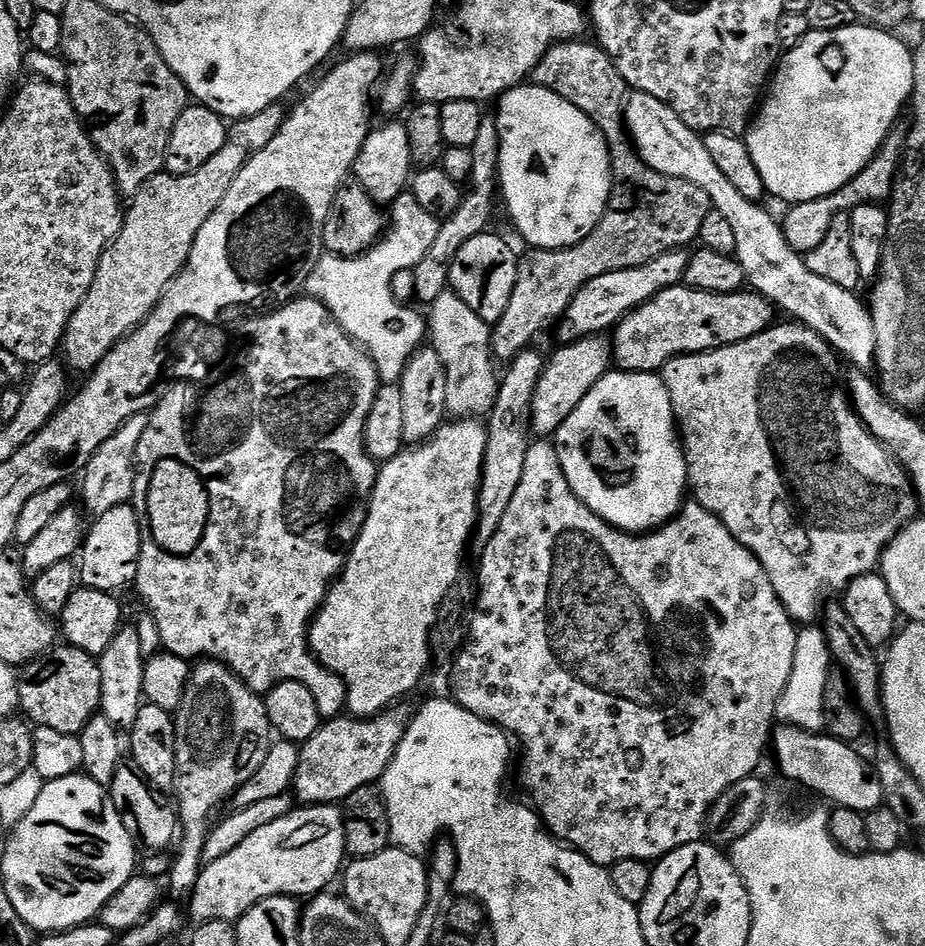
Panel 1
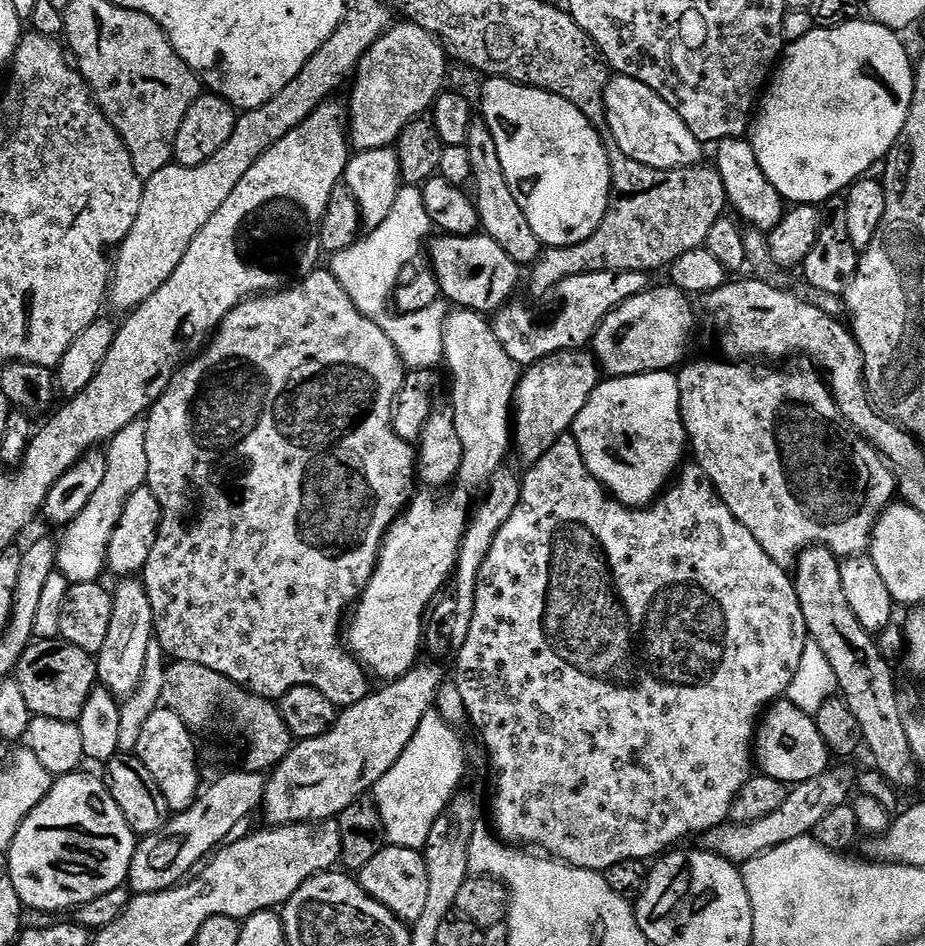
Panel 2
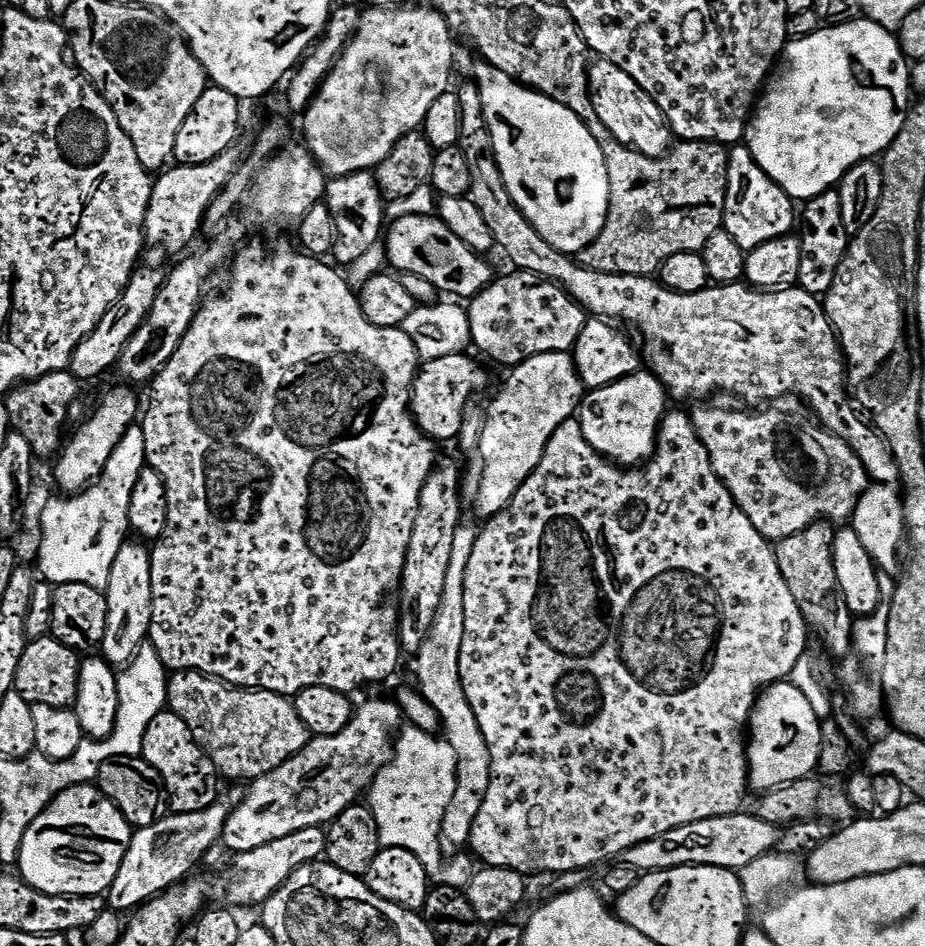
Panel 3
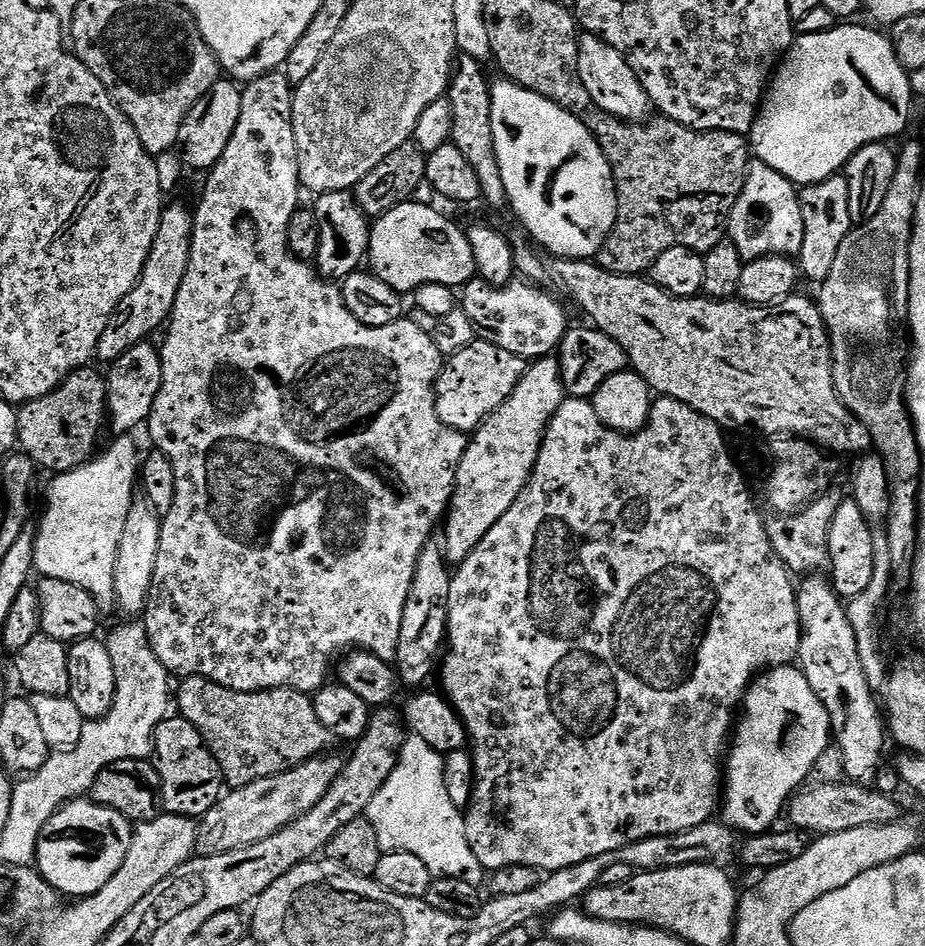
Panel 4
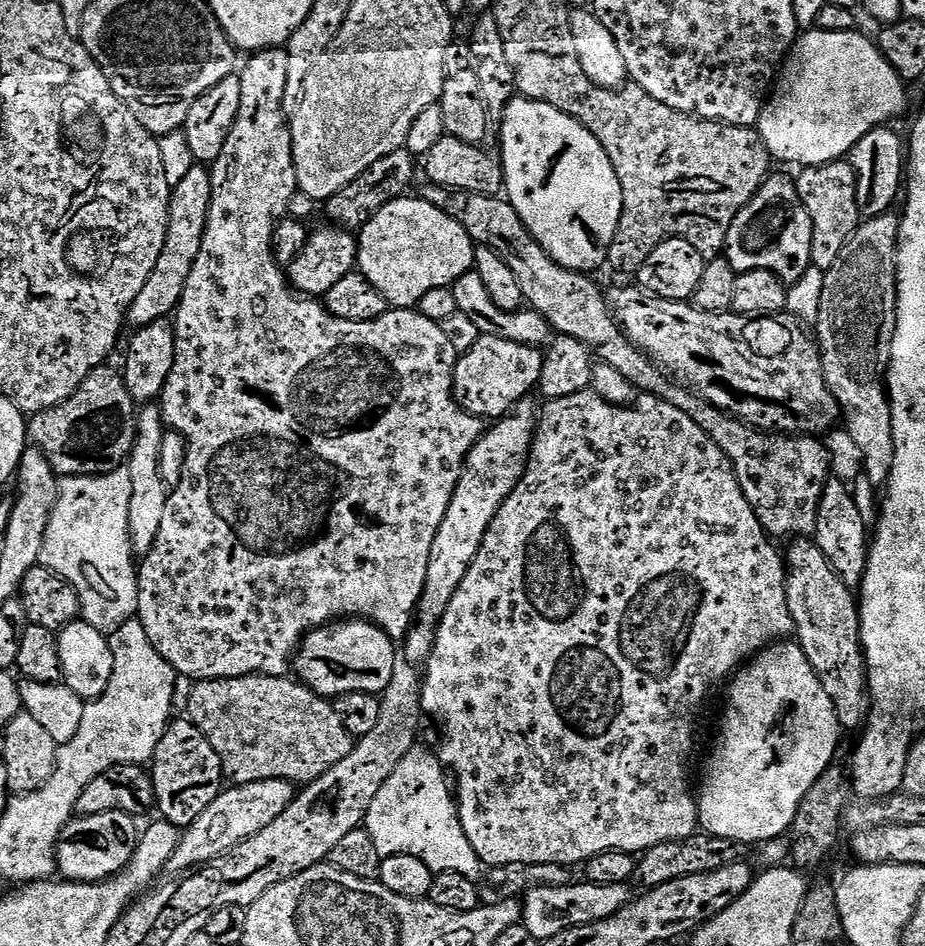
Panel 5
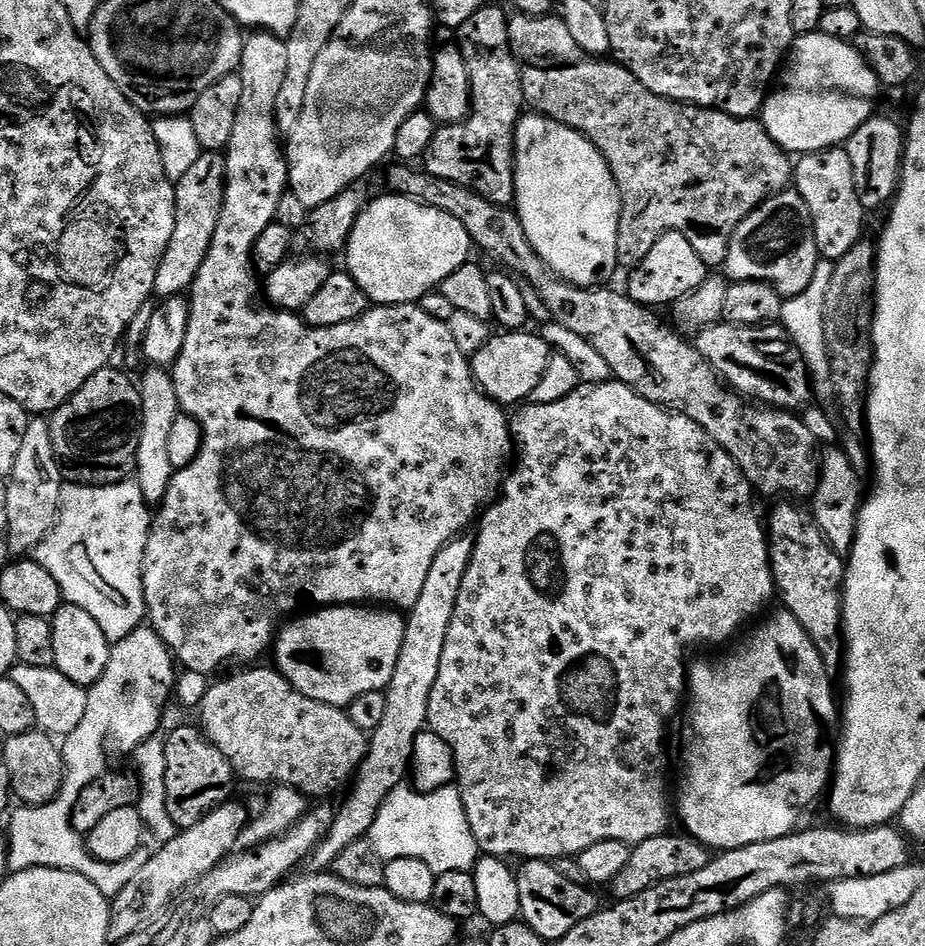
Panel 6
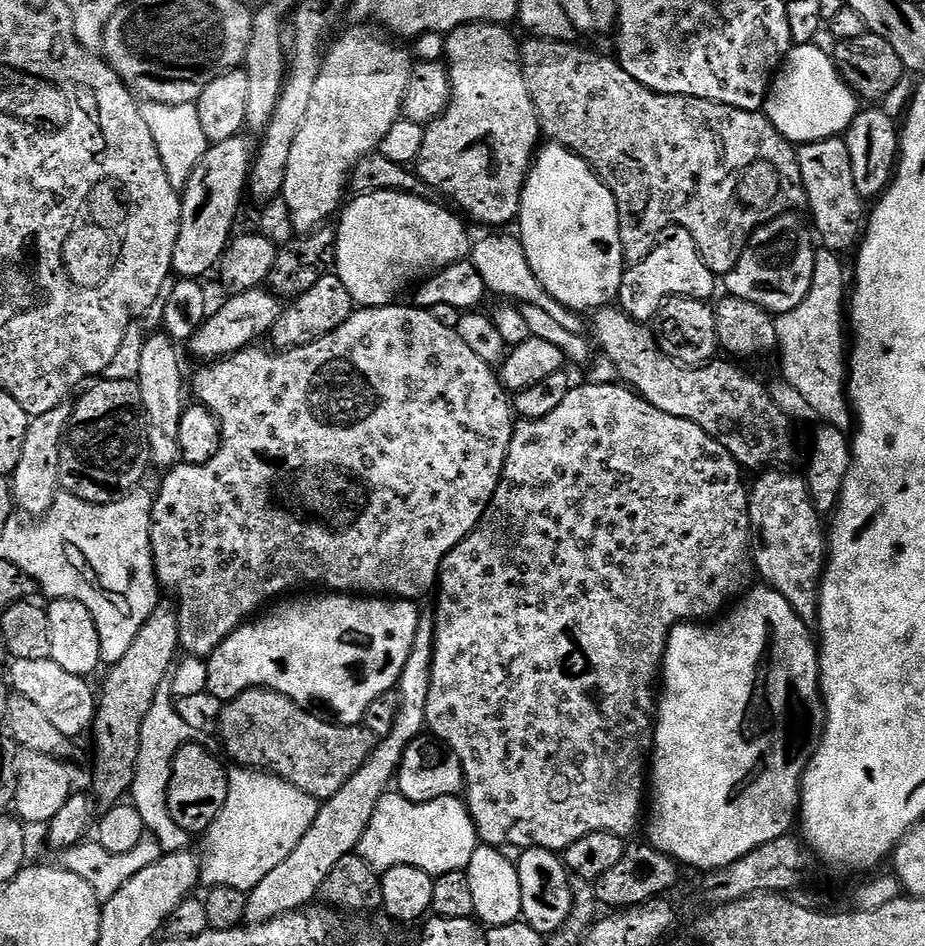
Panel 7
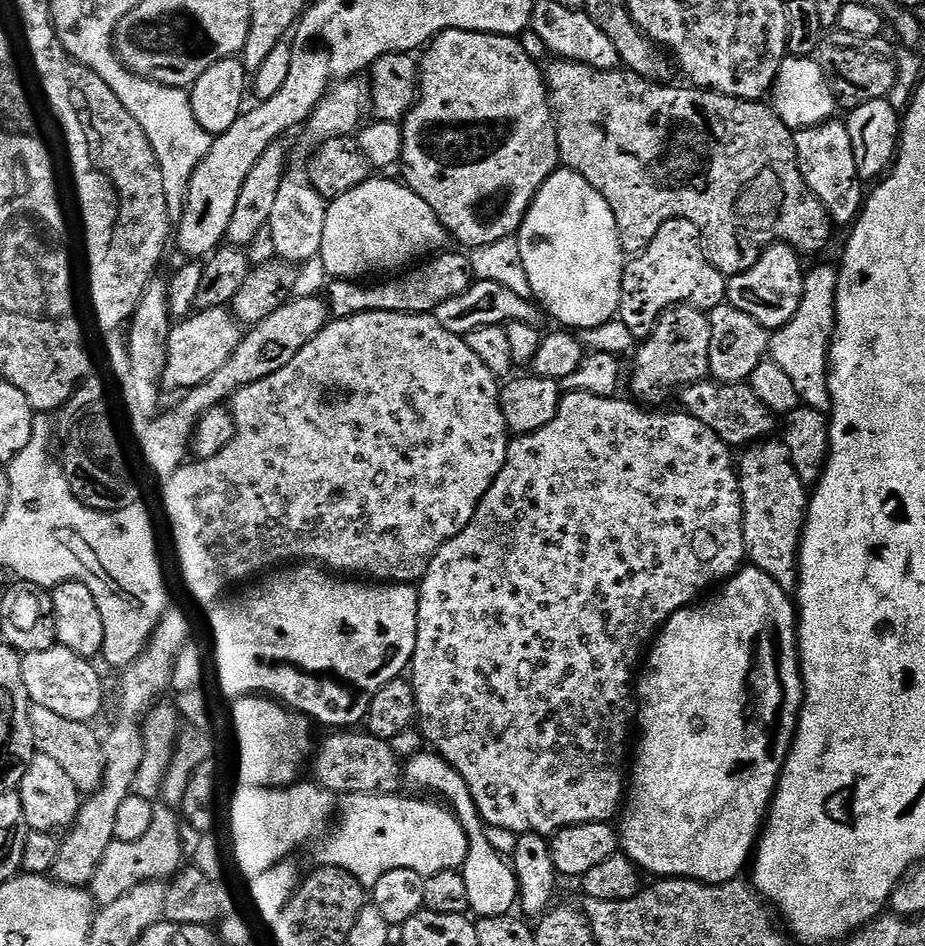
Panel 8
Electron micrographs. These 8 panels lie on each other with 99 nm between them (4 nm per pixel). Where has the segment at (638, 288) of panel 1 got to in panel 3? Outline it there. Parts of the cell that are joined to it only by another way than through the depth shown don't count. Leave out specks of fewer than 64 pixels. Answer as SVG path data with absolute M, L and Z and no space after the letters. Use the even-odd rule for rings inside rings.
M509 271L509 276L497 275L491 284L467 301L468 321L472 344L480 347L492 359L500 364L515 366L526 362L526 358L534 358L534 354L554 354L555 352L572 352L578 338L590 318L575 298L554 282L542 278L538 274Z

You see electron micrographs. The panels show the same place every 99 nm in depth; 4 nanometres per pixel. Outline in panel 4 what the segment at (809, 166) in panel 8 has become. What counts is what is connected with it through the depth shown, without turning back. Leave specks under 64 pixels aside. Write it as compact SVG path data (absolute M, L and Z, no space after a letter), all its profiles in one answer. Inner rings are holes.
M837 174L817 184L806 184L799 189L802 206L802 250L798 257L800 275L805 281L813 280L816 286L824 283L834 266L838 246L846 242L854 227L850 218L850 186L847 175Z

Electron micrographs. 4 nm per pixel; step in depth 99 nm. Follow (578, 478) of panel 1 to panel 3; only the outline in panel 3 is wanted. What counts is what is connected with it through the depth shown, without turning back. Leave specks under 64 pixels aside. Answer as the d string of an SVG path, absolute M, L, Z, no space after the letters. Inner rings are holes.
M641 370L605 388L591 389L580 402L580 429L599 456L621 466L640 466L656 453L658 429L669 407L668 400L664 383L651 371Z

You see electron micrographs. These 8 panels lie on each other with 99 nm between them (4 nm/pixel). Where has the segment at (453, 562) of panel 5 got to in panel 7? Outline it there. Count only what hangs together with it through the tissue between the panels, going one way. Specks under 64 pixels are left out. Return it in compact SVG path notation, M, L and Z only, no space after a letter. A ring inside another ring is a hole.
M432 614L421 615L418 622L418 634L414 634L414 646L410 650L410 658L406 658L406 666L402 666L398 691L398 718L394 718L394 726L390 726L390 734L386 734L377 743L375 750L362 762L362 766L334 794L323 801L320 808L315 809L306 834L302 834L302 842L290 850L290 858L286 858L258 886L248 893L246 921L248 924L265 924L267 920L278 918L287 912L301 911L319 897L326 878L330 878L330 870L342 862L342 858L353 855L360 847L362 834L366 834L366 826L370 826L370 818L374 818L374 810L378 802L393 787L403 754L408 744L419 736L425 735L428 719L426 718L426 702L430 698L430 678L434 662L434 646L436 645L436 617Z

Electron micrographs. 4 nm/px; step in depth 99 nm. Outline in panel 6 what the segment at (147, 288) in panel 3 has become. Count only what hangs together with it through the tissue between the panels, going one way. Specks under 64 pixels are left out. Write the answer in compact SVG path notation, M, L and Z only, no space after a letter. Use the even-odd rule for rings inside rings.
M204 152L190 166L190 171L176 185L176 221L174 234L170 238L170 246L166 246L166 254L162 254L162 262L158 266L158 278L154 278L155 295L184 296L191 289L198 270L202 270L202 262L206 262L206 254L210 250L210 242L214 238L214 230L218 226L218 218L222 214L224 201L224 157L220 152Z

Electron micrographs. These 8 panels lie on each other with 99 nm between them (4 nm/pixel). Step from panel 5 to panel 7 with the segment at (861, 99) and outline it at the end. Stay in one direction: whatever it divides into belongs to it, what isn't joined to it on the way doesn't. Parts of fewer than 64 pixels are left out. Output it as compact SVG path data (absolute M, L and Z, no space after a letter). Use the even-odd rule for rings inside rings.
M819 43L798 44L788 51L784 63L780 65L780 71L772 79L772 86L768 90L768 98L762 109L769 122L786 138L793 146L829 140L831 136L840 136L847 133L848 127L852 125L852 119L858 111L858 96L852 91L851 86L840 75L836 62L826 51L819 48Z

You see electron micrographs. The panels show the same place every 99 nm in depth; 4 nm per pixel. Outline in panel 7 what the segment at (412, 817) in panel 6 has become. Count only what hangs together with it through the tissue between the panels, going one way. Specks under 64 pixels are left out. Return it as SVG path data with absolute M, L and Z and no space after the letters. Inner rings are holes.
M385 794L374 810L374 818L370 818L370 826L366 826L366 834L362 834L358 852L374 869L387 870L394 866L414 866L418 870L429 872L435 878L447 872L465 871L477 845L476 824L472 821L468 805L463 799L455 795L444 795L434 801L419 804L408 801L399 794Z

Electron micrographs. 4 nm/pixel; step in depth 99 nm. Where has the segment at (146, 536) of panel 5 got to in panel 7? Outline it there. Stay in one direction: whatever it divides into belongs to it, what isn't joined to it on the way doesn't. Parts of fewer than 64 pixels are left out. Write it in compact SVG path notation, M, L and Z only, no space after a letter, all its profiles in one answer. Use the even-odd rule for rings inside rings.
M163 334L152 336L144 344L140 352L140 377L138 383L142 394L142 406L148 423L148 439L146 452L160 470L175 468L181 463L178 446L178 422L182 422L182 414L186 407L183 400L186 392L186 376L180 373L180 360L176 357L177 345Z

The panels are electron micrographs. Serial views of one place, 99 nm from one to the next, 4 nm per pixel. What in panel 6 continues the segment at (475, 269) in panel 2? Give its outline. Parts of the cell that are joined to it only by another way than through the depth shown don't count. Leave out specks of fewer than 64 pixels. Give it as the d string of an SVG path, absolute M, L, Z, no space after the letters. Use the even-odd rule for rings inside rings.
M380 194L362 210L358 222L354 222L346 249L346 271L373 305L416 304L428 292L437 291L454 270L469 263L471 252L474 252L472 239L458 218L450 218L450 214L442 214L442 210L434 210L405 196Z

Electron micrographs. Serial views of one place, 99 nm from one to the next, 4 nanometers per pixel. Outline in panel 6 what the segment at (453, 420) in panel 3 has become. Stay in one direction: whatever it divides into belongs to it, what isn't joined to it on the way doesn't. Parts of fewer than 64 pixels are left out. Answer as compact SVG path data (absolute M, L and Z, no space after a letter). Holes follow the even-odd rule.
M532 330L501 331L492 335L486 346L470 358L472 376L489 400L495 400L501 406L520 406L531 397L542 374L546 374L546 366L553 355L554 349L544 341L543 335L536 333L535 336Z

